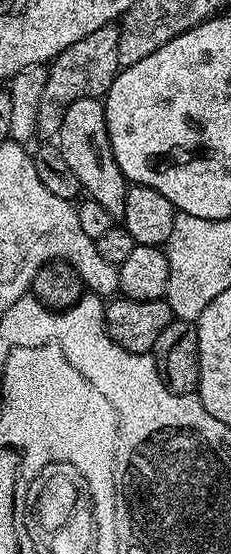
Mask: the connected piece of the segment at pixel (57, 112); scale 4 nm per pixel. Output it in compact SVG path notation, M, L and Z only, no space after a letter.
M116 23L94 30L92 34L87 34L87 38L79 38L79 42L67 46L67 50L59 53L48 65L47 86L43 90L43 102L39 102L38 137L56 137L61 129L63 114L67 114L67 106L71 106L71 102L79 102L79 98L88 96L104 97L119 71L118 54L119 28Z

